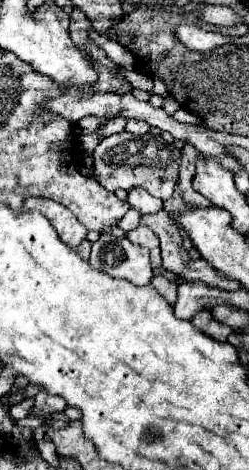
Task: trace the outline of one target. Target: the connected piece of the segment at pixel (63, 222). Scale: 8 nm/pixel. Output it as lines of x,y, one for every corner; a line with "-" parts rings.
28,197
28,199
24,199
24,209
36,209
44,217
48,217
48,221
52,221
54,229
58,231
58,237
68,247
78,247
86,239
88,229
84,229
84,225
72,215
72,211
68,211
68,207
64,207
52,199

